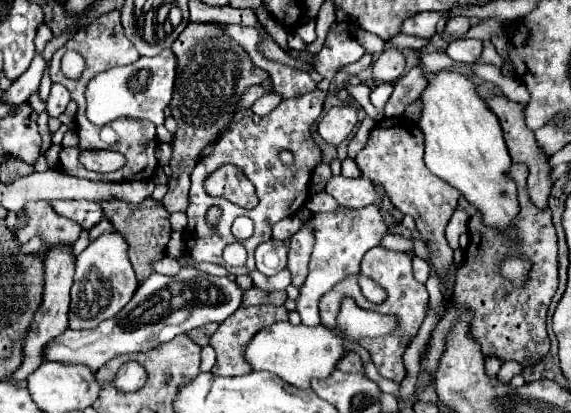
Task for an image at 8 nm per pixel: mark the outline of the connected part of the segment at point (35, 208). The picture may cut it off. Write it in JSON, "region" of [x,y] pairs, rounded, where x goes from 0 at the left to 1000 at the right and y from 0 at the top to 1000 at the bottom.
{"region":[[[49,489],[42,508],[44,542],[30,552],[28,571],[37,586],[47,586],[54,571],[72,567],[79,576],[79,596],[68,605],[75,620],[89,596],[103,586],[128,591],[138,576],[144,550],[121,528],[100,523],[100,513],[93,513],[82,489]]]}

